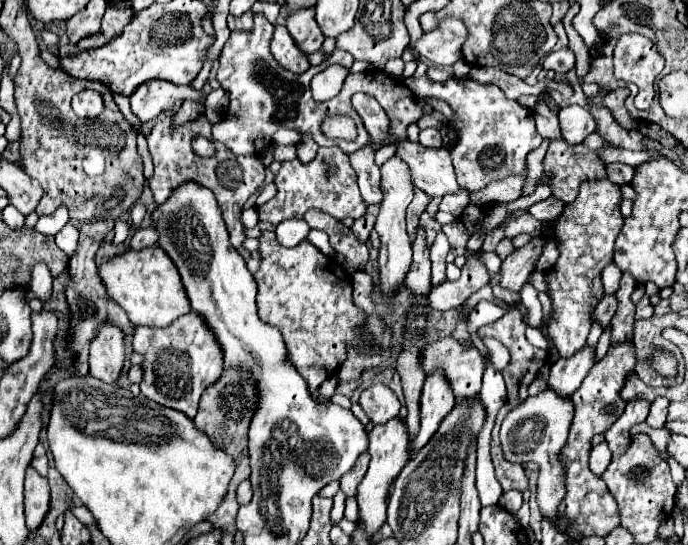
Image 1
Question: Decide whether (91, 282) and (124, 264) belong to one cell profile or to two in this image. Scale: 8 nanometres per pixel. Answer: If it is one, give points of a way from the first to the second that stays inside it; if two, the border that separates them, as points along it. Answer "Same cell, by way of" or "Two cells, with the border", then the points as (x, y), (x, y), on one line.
Two cells, with the border (99, 267), (100, 276), (106, 285), (109, 297), (125, 310), (129, 321), (135, 327)

